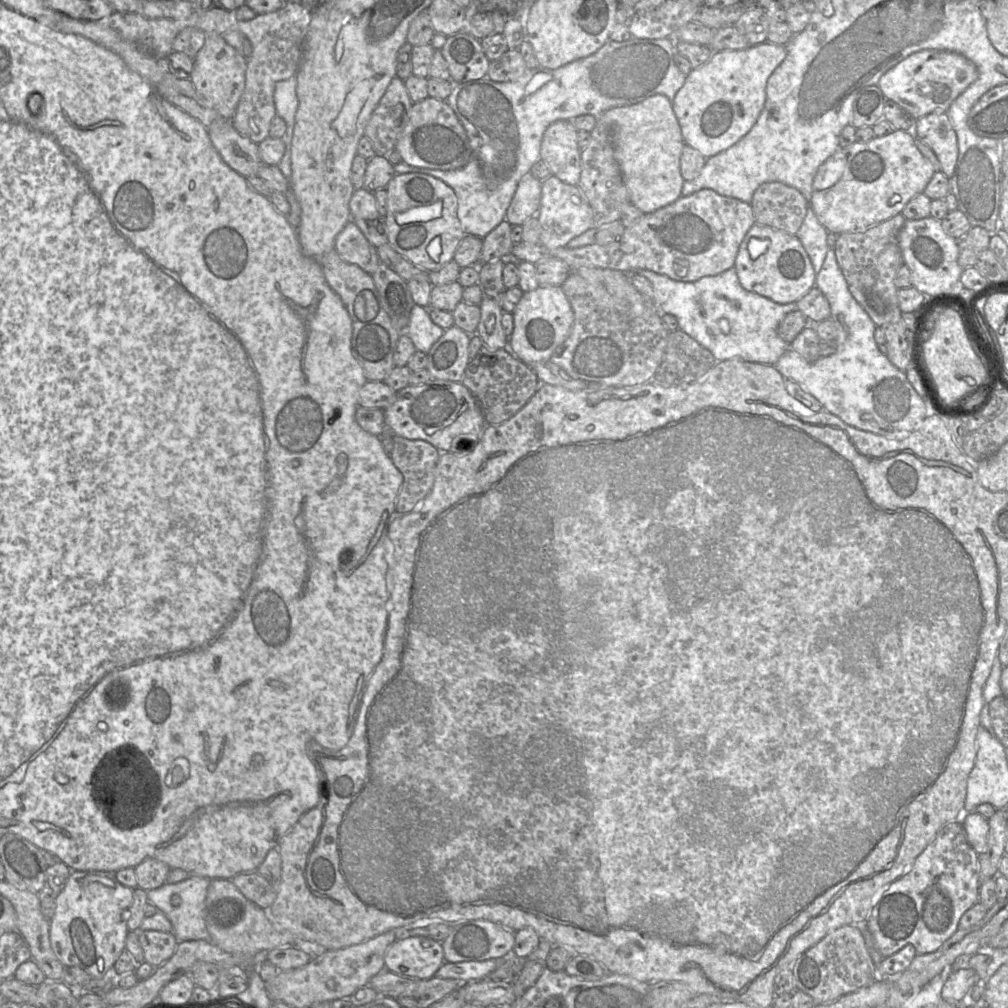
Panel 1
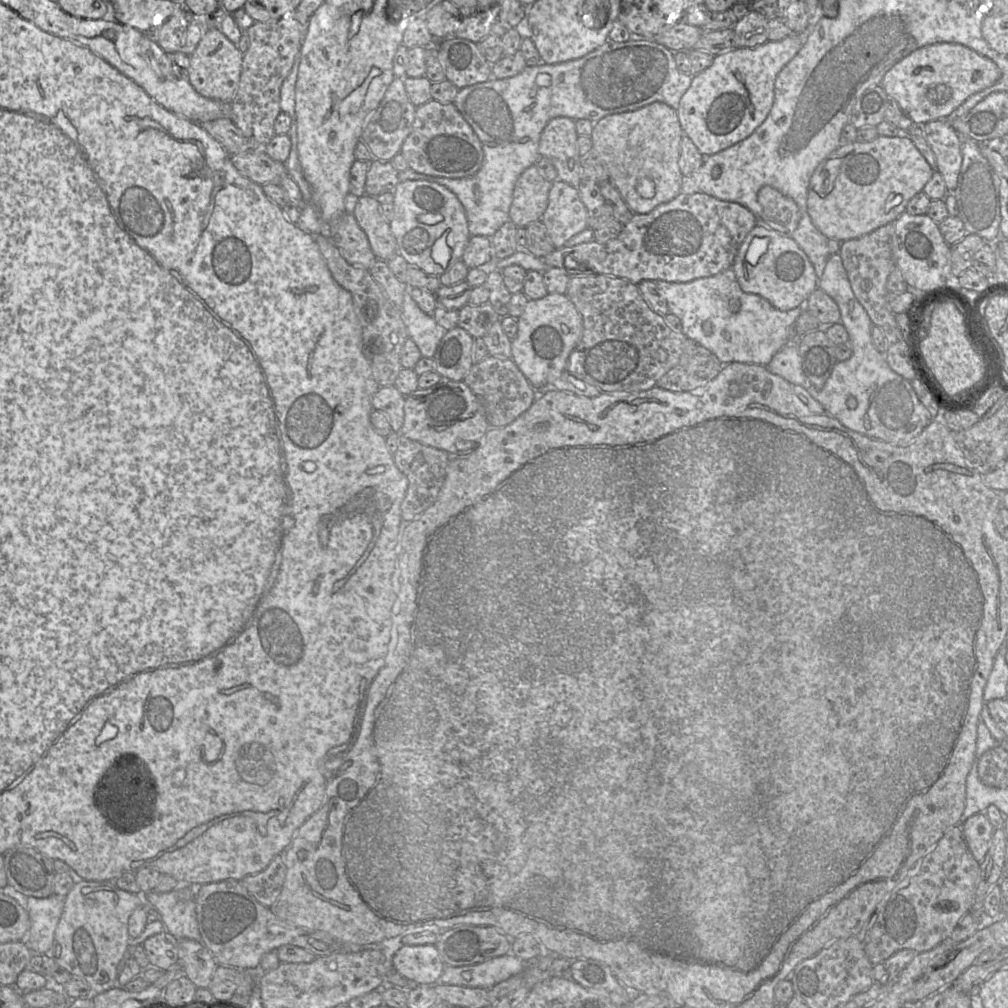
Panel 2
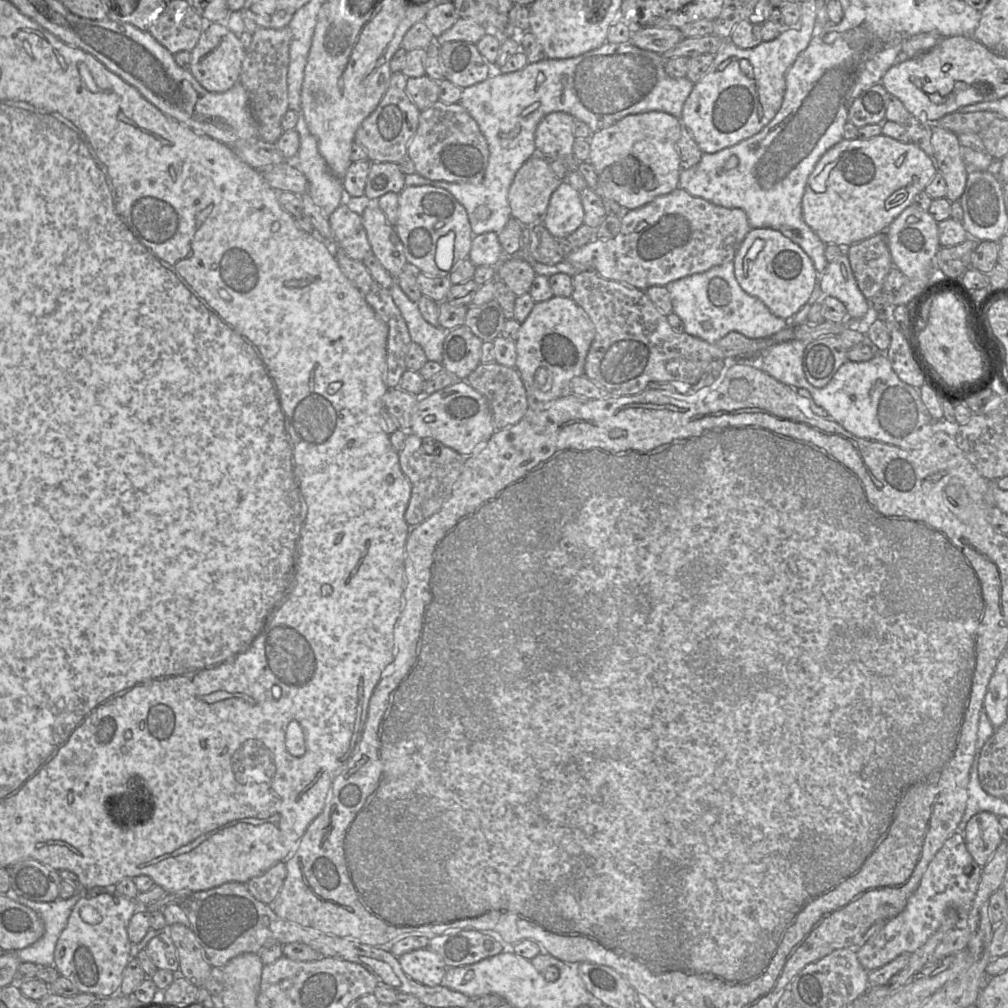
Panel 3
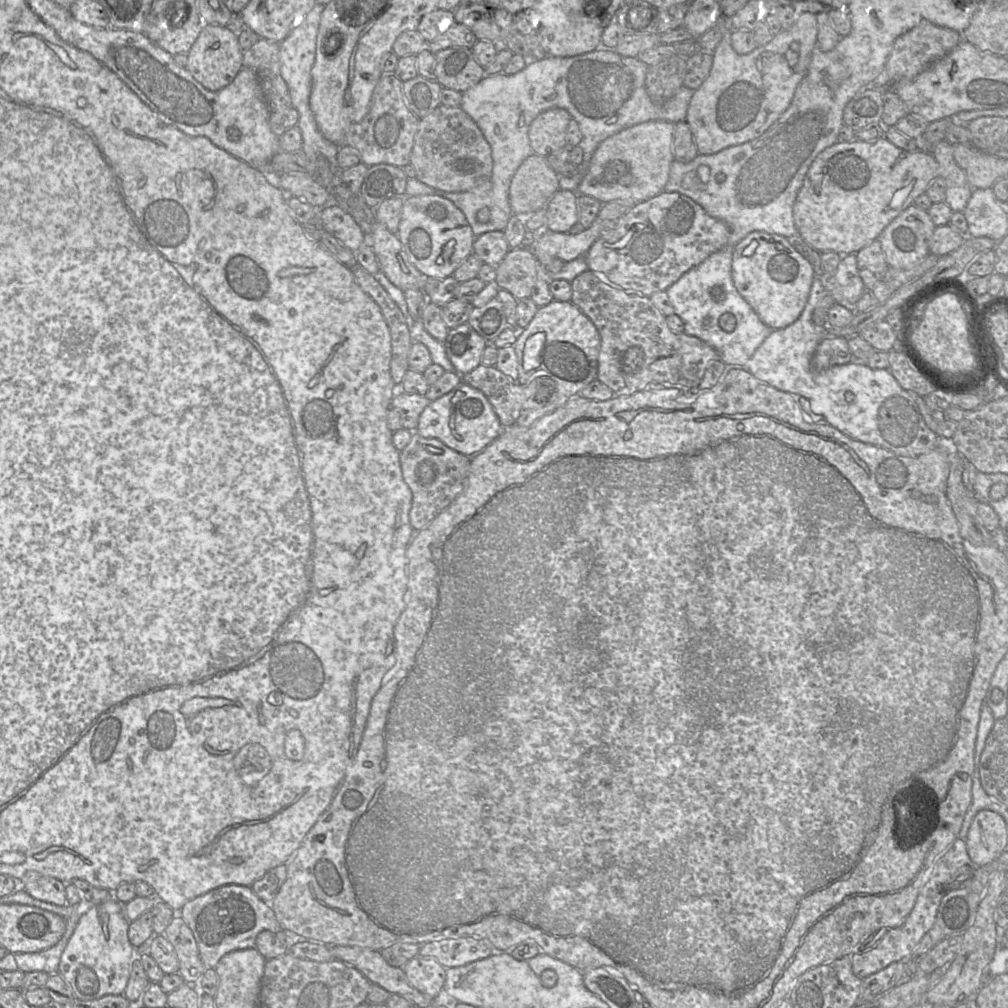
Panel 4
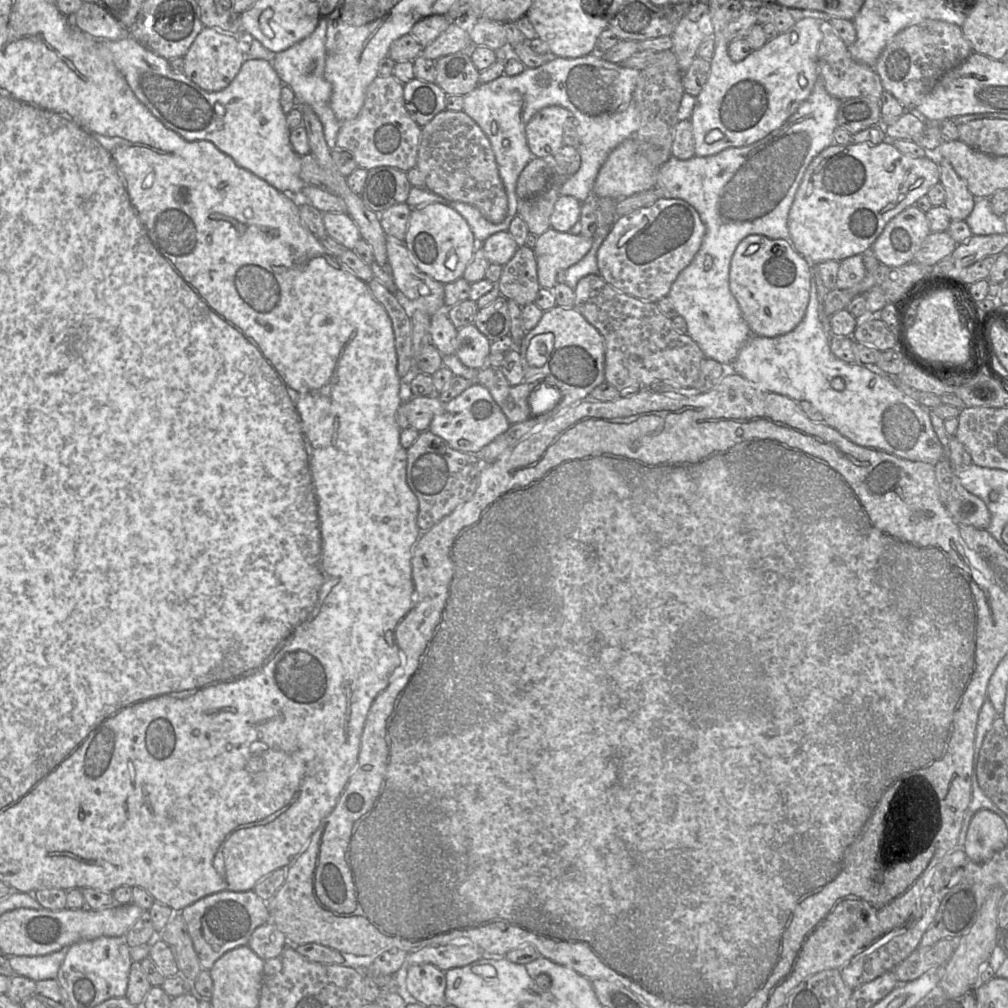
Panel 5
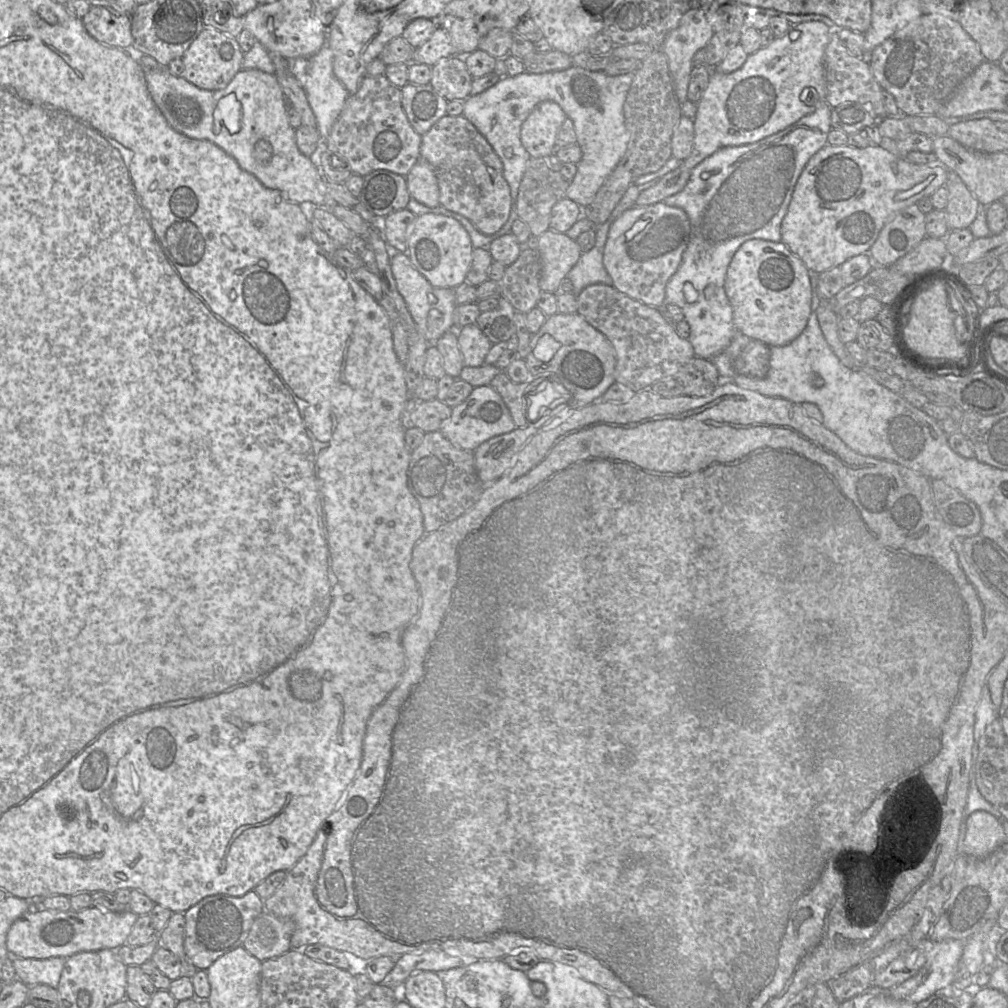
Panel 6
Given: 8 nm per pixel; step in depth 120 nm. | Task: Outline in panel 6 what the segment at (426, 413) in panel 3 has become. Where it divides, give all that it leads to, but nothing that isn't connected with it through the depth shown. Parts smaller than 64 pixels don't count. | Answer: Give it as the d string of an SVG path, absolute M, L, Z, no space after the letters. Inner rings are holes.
M490 385L474 387L461 404L451 409L450 417L441 425L439 431L453 445L466 451L474 451L487 440L517 428L502 397Z

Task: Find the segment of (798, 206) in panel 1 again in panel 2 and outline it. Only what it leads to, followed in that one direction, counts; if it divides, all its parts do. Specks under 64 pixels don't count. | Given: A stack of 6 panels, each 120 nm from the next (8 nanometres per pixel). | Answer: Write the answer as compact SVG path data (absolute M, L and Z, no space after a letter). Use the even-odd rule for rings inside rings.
M771 186L760 188L757 200L761 206L758 223L783 236L792 236L800 219L795 201Z

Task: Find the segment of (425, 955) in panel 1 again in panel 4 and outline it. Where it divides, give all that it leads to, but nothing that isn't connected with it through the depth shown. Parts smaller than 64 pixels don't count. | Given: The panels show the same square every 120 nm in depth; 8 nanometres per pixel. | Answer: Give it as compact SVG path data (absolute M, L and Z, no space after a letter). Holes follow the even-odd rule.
M417 955L402 968L407 980L415 989L435 1001L442 1000L446 968L435 958Z

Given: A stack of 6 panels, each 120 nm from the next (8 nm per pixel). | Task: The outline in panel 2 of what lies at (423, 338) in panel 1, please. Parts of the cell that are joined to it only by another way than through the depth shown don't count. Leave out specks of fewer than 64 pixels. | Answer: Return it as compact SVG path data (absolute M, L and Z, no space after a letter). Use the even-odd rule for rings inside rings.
M408 290L404 294L401 314L408 336L415 342L422 357L433 358L447 330L419 308Z

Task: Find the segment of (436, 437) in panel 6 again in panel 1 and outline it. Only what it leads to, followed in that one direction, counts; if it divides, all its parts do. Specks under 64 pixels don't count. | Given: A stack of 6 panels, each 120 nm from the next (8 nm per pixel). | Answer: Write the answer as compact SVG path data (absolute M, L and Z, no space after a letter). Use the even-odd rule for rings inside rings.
M393 436L393 450L389 456L403 476L395 504L396 514L412 511L428 495L440 455L441 452L427 441Z

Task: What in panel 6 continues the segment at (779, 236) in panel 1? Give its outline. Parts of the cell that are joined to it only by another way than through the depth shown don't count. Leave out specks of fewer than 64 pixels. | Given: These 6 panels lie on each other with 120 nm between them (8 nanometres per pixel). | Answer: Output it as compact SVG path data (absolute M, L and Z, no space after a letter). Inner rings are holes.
M752 239L734 254L725 279L736 332L768 346L782 346L797 338L811 312L810 270L782 242Z

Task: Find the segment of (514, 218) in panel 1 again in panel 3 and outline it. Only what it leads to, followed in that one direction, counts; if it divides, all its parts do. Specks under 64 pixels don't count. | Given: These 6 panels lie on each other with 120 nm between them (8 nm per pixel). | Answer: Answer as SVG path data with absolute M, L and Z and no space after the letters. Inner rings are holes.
M535 154L516 173L508 193L511 217L523 226L542 222L552 193L562 182L545 157Z

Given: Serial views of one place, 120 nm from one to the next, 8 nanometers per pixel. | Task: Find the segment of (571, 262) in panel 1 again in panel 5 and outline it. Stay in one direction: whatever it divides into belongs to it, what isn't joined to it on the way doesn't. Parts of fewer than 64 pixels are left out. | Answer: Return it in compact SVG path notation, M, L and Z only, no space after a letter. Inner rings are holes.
M658 198L652 205L639 208L624 216L618 216L613 226L611 227L607 237L604 239L597 252L597 264L599 275L614 289L626 295L641 299L647 302L658 302L661 298L669 294L670 288L678 275L692 262L697 252L699 251L705 235L705 225L700 219L696 209L681 199L673 198Z

